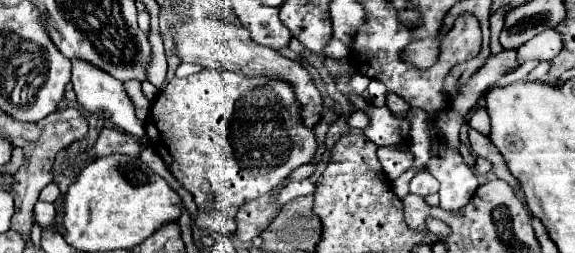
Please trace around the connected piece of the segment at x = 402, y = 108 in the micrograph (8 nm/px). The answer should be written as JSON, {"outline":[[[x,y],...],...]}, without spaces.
{"outline":[[[389,93],[389,97],[387,97],[387,107],[389,107],[395,115],[399,115],[399,117],[407,117],[409,105],[407,105],[401,97],[397,97],[395,93]]]}

